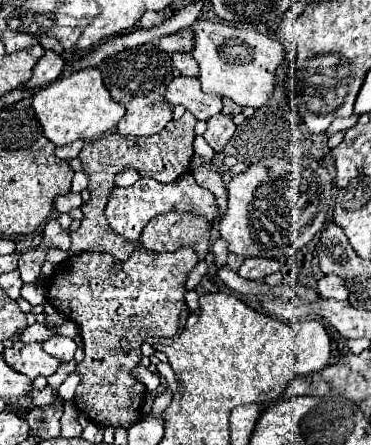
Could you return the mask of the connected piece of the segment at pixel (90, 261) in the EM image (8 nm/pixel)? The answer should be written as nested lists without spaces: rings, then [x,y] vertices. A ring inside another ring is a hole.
[[[134,246],[134,254],[124,262],[116,264],[114,258],[98,254],[98,252],[80,252],[76,256],[66,258],[58,270],[50,276],[48,284],[48,300],[58,310],[58,314],[70,322],[76,322],[84,342],[84,360],[76,366],[80,374],[80,384],[76,388],[74,406],[94,424],[100,426],[124,426],[138,422],[138,414],[142,412],[146,388],[138,378],[134,378],[132,370],[140,366],[140,344],[148,337],[171,338],[178,334],[180,316],[186,310],[184,294],[186,294],[186,278],[190,270],[198,264],[198,252],[194,248],[182,248],[178,252],[150,252],[144,246]],[[126,338],[130,342],[130,354],[120,352],[120,340]]]

